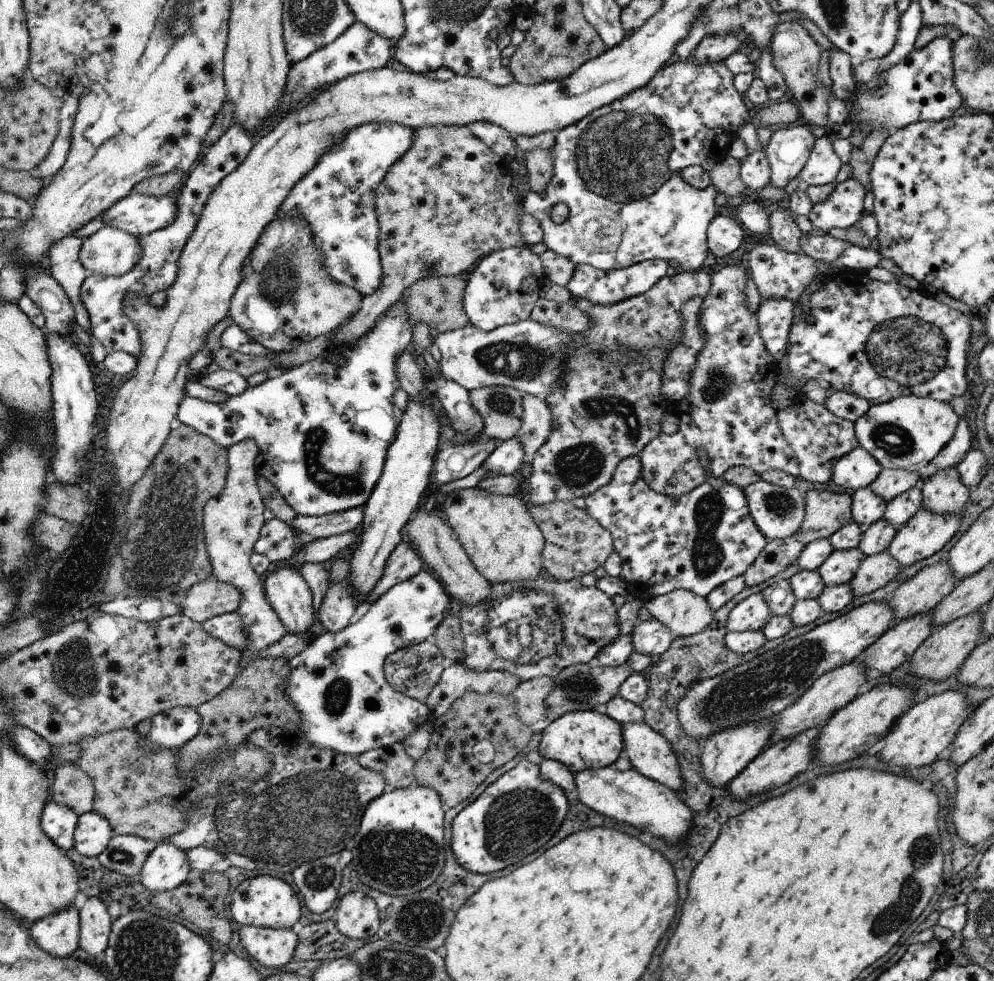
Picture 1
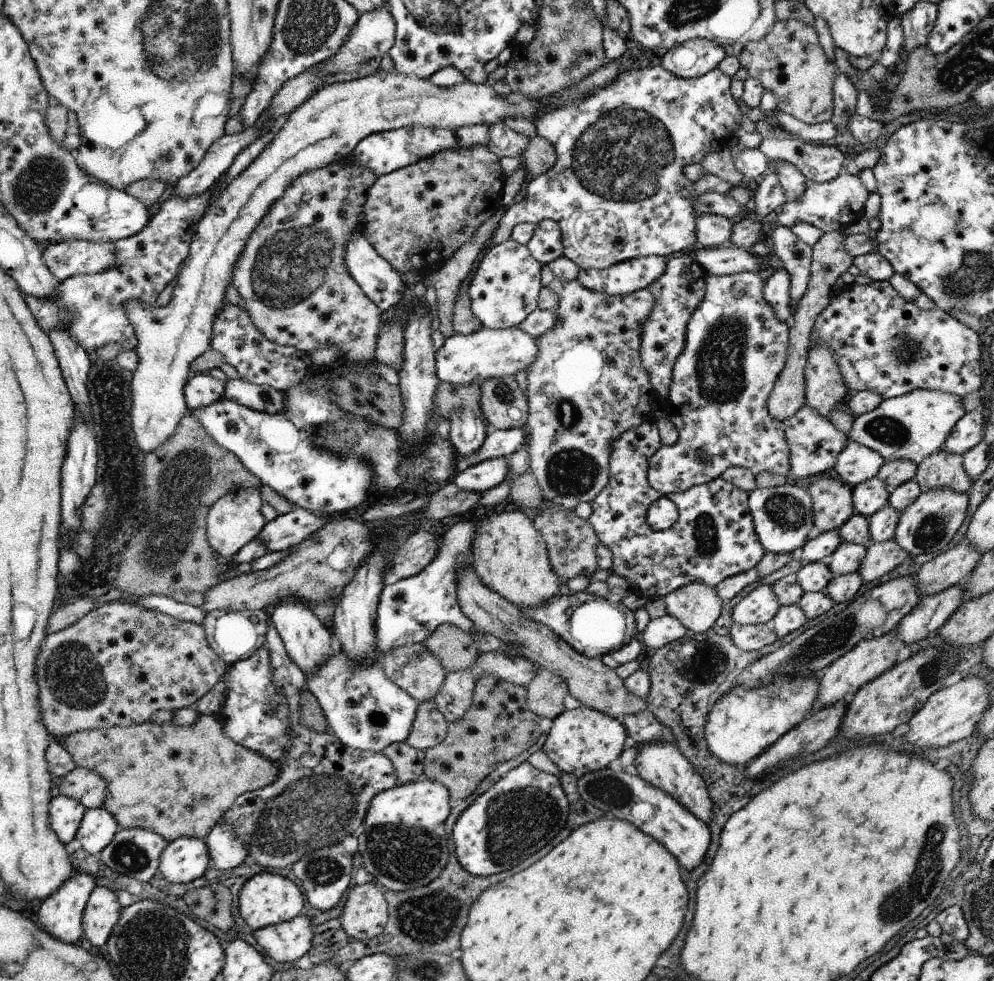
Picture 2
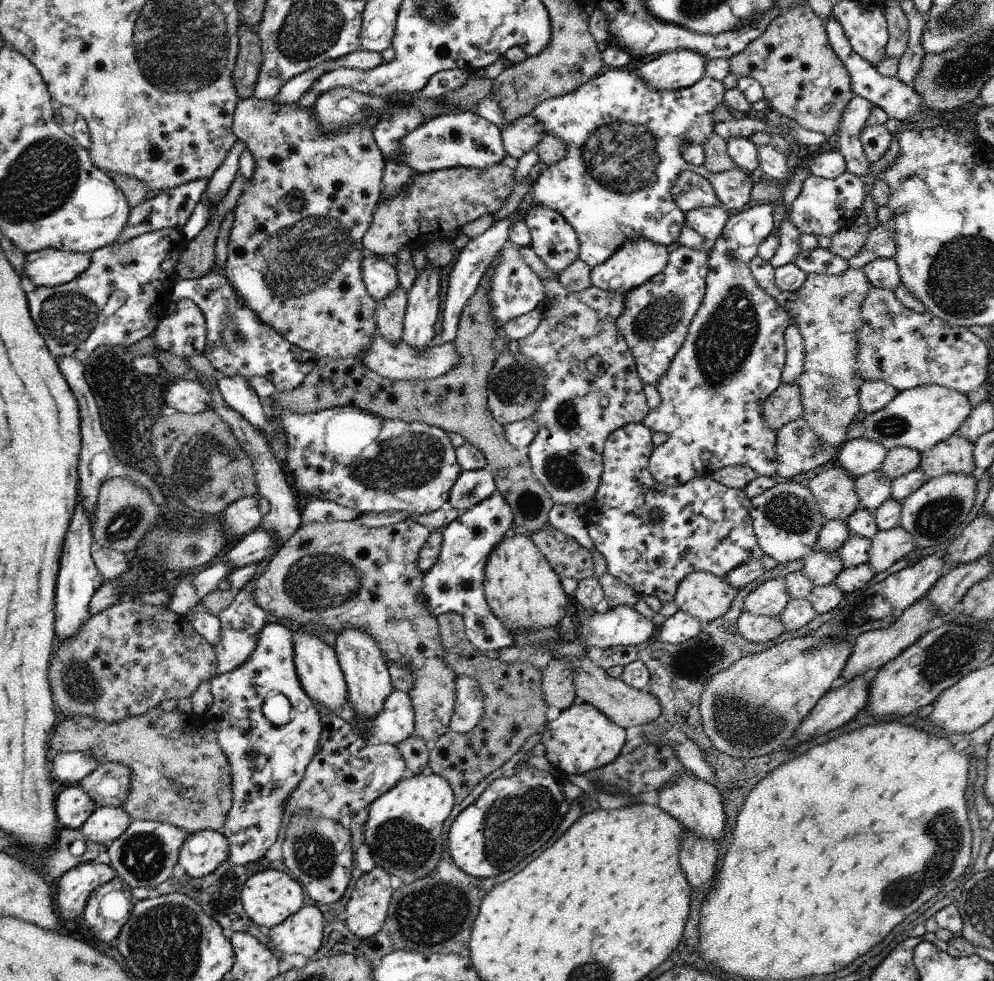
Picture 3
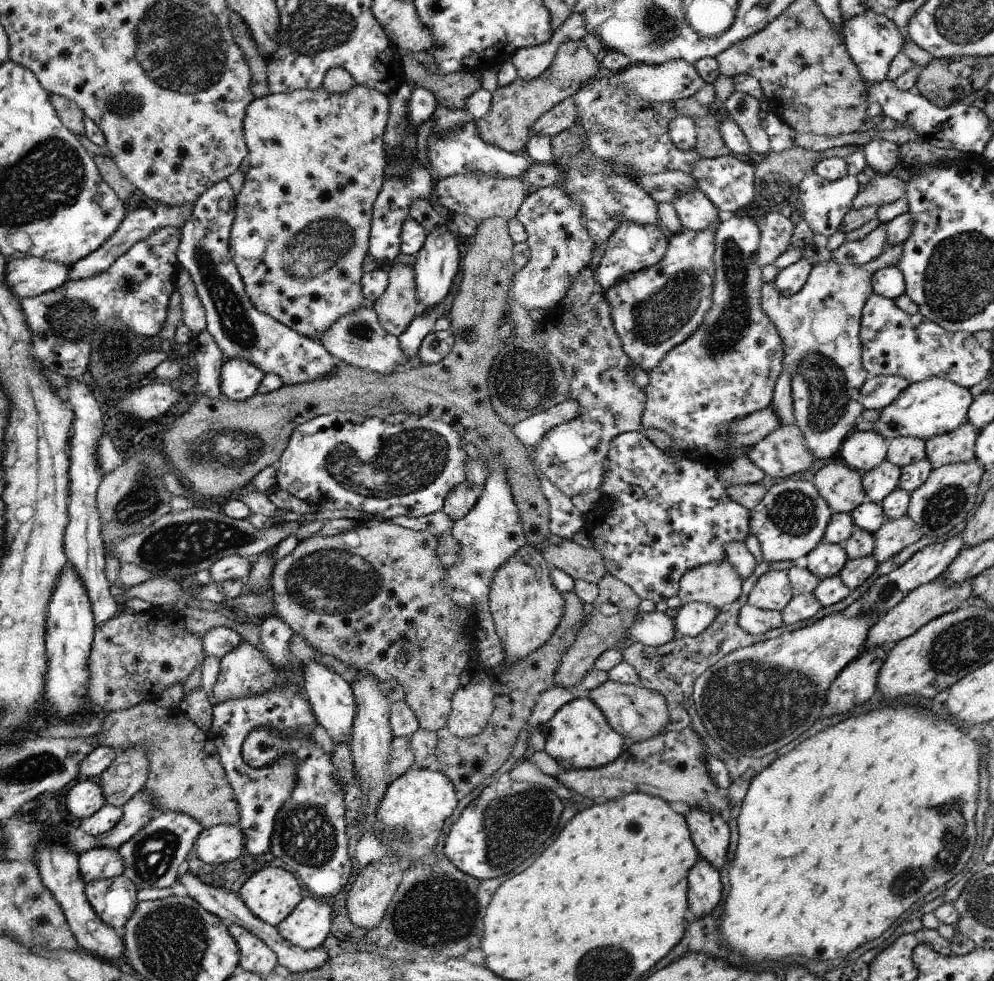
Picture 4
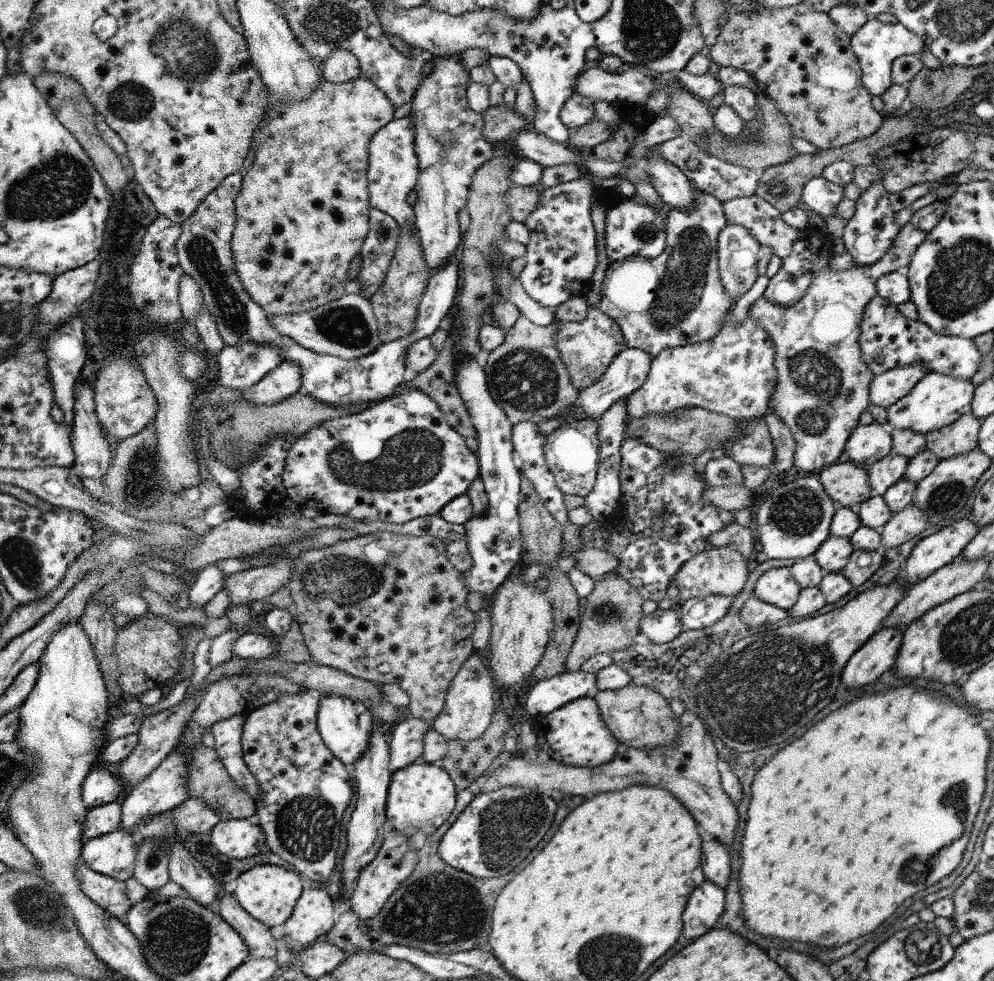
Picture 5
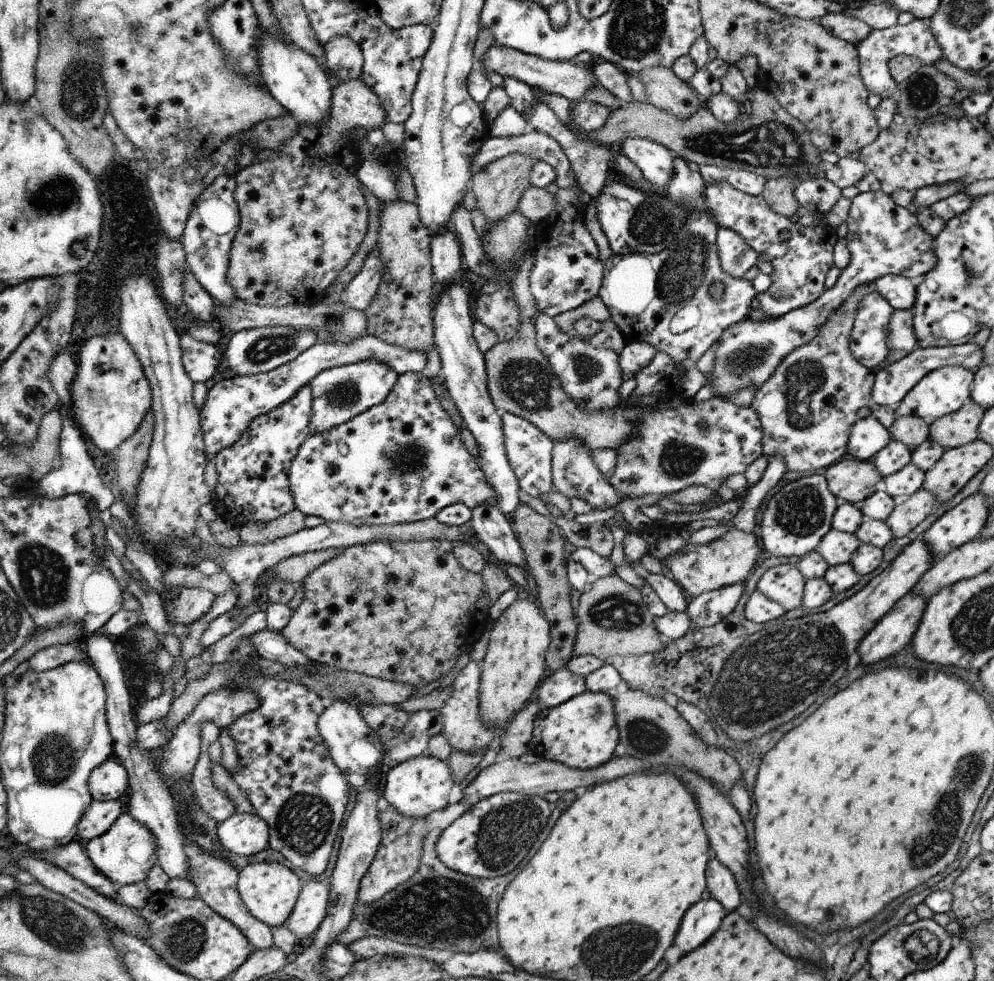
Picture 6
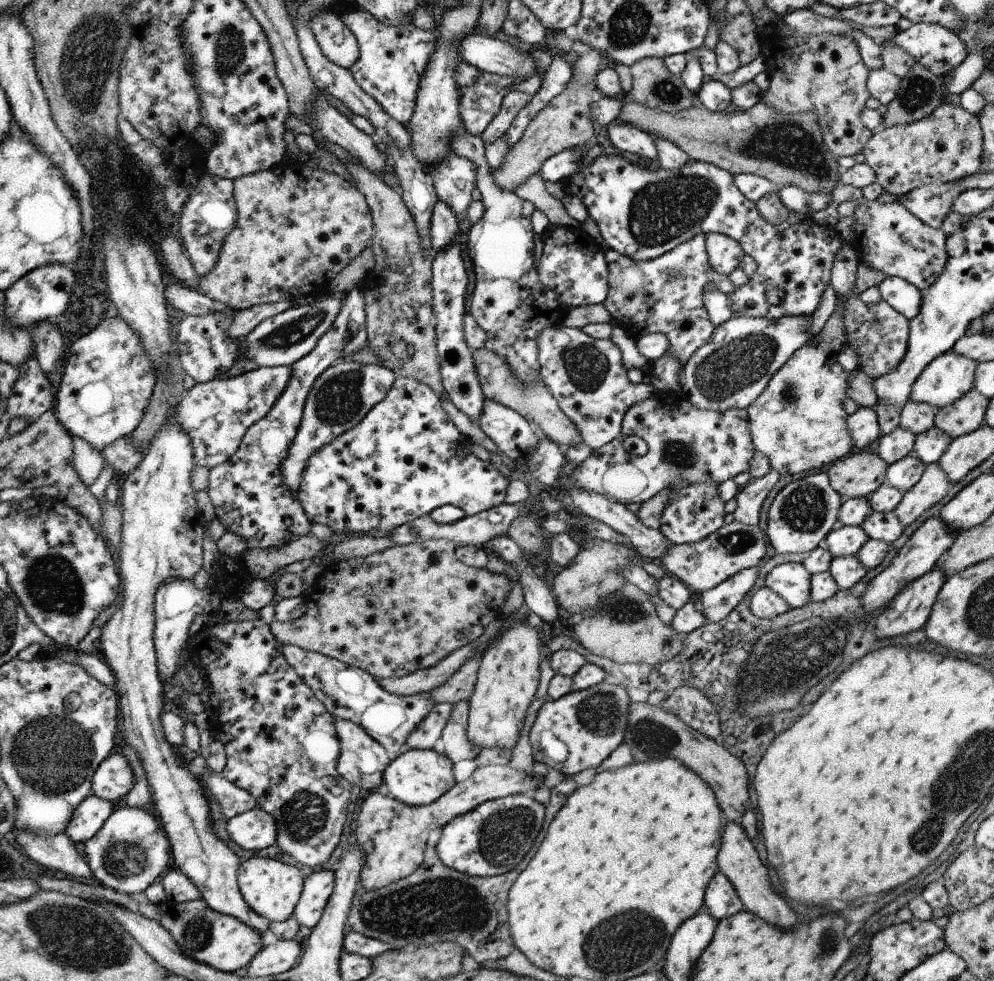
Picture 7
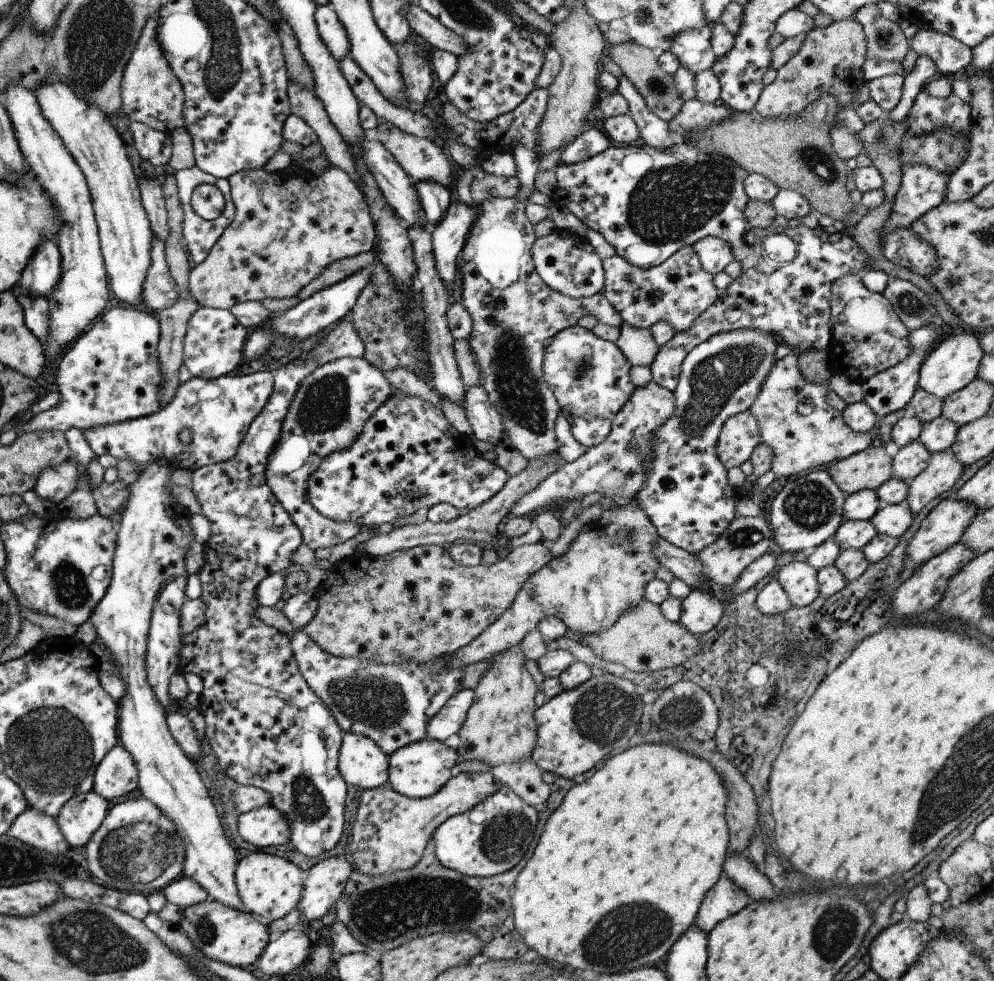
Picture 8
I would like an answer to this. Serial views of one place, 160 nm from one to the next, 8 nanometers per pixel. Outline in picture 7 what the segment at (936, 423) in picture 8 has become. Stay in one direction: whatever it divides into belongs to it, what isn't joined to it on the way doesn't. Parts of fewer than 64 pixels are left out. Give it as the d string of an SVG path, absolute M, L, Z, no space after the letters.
M930 428L930 430L915 436L915 443L913 446L913 453L924 464L929 465L938 463L939 458L947 451L952 438L943 430Z

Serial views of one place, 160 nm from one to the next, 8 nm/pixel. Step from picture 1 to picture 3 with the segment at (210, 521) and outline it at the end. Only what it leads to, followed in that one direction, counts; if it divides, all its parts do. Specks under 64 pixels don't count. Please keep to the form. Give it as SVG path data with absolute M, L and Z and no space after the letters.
M255 496L239 498L231 502L220 518L228 540L233 536L246 534L250 530L254 532L258 530L258 520L260 520L258 500Z

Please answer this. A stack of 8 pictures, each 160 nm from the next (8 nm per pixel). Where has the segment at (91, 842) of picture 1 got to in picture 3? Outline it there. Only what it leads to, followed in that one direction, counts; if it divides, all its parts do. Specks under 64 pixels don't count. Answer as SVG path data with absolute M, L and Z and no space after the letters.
M103 806L96 808L81 831L90 840L109 846L126 832L131 821L122 807Z

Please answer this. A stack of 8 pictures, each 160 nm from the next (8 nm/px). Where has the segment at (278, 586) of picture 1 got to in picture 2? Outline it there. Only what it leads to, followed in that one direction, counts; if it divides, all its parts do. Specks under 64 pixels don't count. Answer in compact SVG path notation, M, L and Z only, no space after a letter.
M290 598L276 604L274 614L272 614L272 624L278 631L284 643L288 656L292 662L306 675L311 675L321 666L324 666L333 655L332 642L330 641L331 631L324 628L322 624L300 600Z

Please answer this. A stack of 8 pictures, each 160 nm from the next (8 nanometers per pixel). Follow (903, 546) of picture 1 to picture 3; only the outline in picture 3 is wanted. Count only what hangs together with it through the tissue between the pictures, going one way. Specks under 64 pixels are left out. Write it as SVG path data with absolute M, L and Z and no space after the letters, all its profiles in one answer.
M946 473L925 481L914 494L901 501L901 524L912 536L915 546L946 547L962 534L975 501L977 473Z

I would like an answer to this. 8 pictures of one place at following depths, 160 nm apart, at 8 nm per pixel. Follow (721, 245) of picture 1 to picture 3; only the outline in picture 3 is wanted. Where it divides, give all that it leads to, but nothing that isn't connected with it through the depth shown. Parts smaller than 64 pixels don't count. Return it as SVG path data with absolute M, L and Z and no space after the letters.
M722 205L698 207L685 212L685 225L713 243L721 236L722 229L731 214Z

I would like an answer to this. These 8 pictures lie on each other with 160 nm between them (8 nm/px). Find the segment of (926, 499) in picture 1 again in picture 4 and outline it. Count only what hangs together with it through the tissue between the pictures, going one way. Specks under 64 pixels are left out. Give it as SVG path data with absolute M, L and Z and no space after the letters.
M967 420L952 432L930 437L925 441L926 458L934 469L975 459L977 433L975 426Z

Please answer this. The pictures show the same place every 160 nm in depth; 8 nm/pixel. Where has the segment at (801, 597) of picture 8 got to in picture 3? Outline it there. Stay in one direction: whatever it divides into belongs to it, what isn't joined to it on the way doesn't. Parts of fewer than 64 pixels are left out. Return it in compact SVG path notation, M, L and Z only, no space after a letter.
M785 577L763 578L756 590L746 596L743 610L757 615L768 615L769 617L780 616L786 608L791 596L788 595Z

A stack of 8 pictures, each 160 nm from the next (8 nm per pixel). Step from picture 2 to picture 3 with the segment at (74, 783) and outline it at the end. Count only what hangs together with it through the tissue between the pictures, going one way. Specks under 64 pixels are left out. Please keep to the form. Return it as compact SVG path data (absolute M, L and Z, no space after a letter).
M108 761L98 765L79 785L92 797L96 808L121 807L131 789L131 768L119 762Z

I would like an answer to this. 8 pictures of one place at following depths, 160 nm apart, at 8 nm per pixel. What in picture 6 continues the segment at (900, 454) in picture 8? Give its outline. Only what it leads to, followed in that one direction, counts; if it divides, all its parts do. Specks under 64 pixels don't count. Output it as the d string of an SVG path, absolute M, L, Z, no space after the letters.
M912 461L898 472L883 478L886 492L897 501L904 500L914 494L923 486L924 479L925 472Z

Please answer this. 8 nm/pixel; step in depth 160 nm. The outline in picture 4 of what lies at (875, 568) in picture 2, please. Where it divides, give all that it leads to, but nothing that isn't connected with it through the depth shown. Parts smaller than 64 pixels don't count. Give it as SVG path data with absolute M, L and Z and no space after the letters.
M907 514L896 520L887 520L873 535L873 555L879 563L887 561L892 555L915 543L922 535L918 525Z

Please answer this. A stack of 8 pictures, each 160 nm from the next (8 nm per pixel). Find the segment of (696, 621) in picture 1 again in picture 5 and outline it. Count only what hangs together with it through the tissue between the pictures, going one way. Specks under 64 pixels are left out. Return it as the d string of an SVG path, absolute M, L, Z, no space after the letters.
M730 547L704 549L687 560L675 574L679 590L678 602L712 595L734 597L744 588L748 575L748 559L738 549Z

